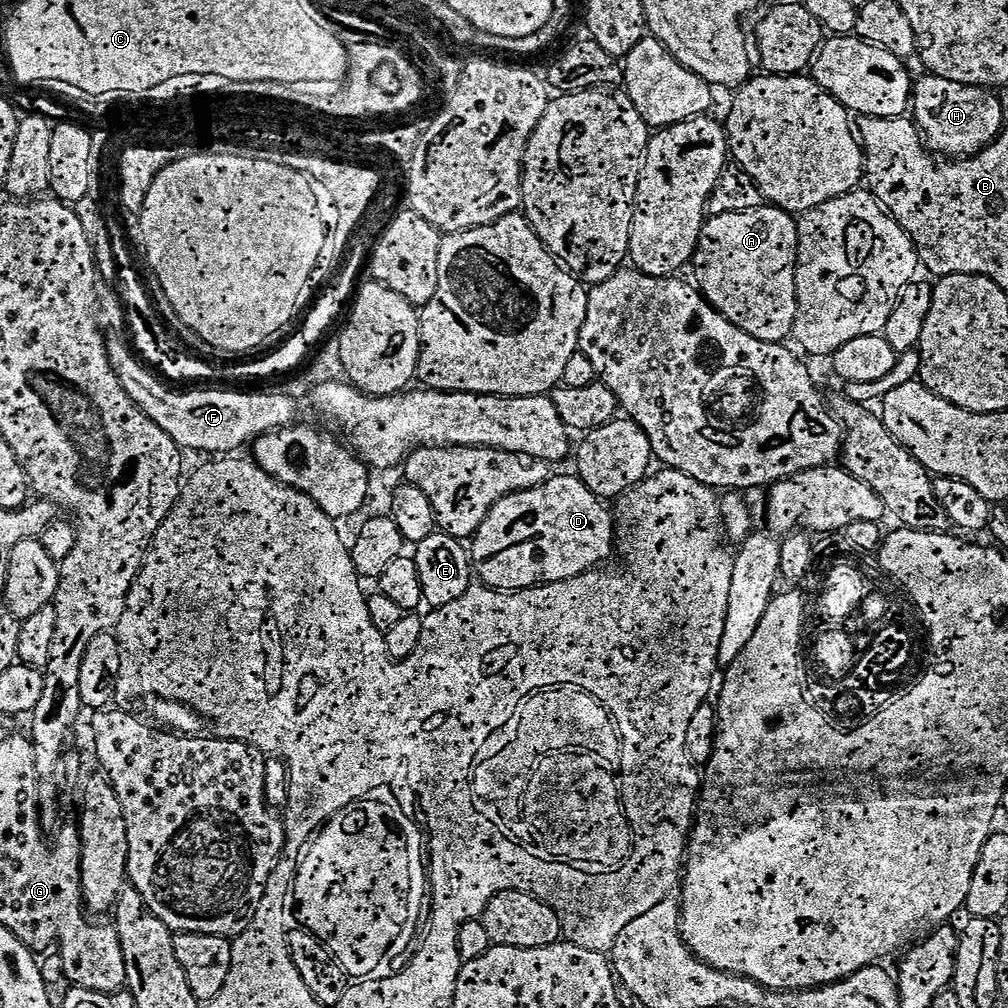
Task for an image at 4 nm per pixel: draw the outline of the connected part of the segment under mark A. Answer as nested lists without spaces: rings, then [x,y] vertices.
[[[765,206],[713,216],[705,223],[700,250],[694,257],[695,267],[700,267],[698,287],[716,311],[746,334],[771,344],[787,341],[796,321],[796,251],[799,245],[797,217],[783,208]]]

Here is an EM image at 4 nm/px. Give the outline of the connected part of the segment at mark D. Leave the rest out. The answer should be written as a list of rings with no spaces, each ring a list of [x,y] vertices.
[[[576,474],[571,476],[556,476],[544,481],[537,488],[531,488],[525,492],[511,492],[506,498],[502,498],[491,510],[488,511],[487,518],[482,522],[482,526],[476,531],[475,536],[470,541],[470,555],[474,565],[474,572],[483,583],[489,588],[510,593],[519,592],[526,588],[534,588],[542,584],[560,584],[564,580],[573,580],[576,576],[582,576],[601,567],[603,560],[608,560],[614,556],[614,549],[618,544],[618,529],[614,523],[613,513],[608,513],[608,508],[601,497],[592,493]]]

